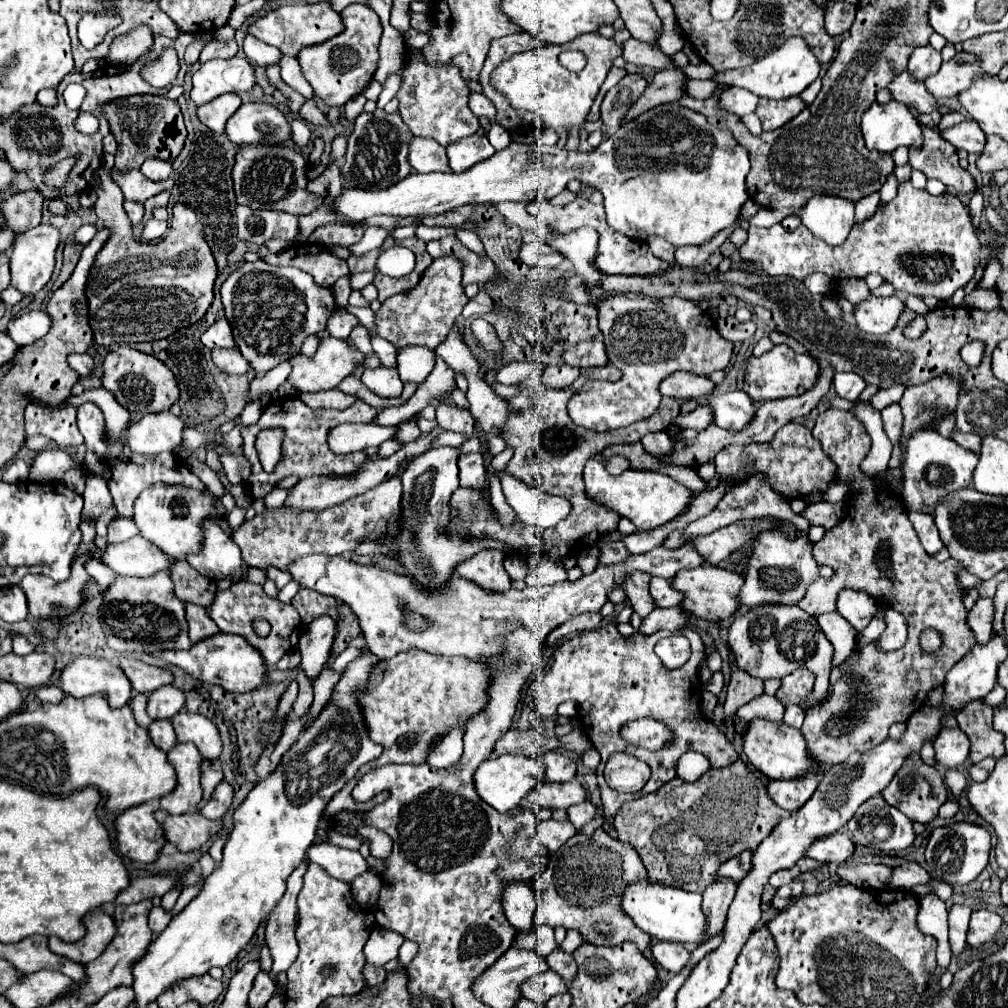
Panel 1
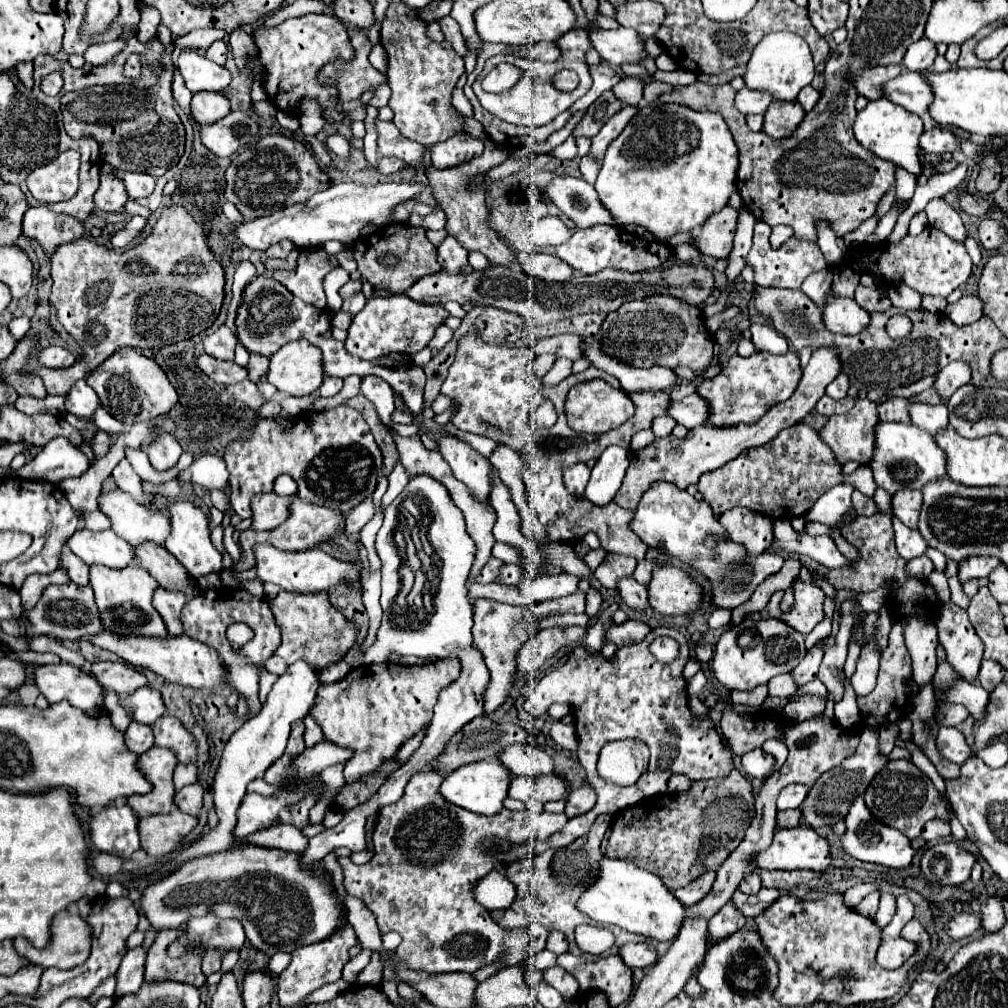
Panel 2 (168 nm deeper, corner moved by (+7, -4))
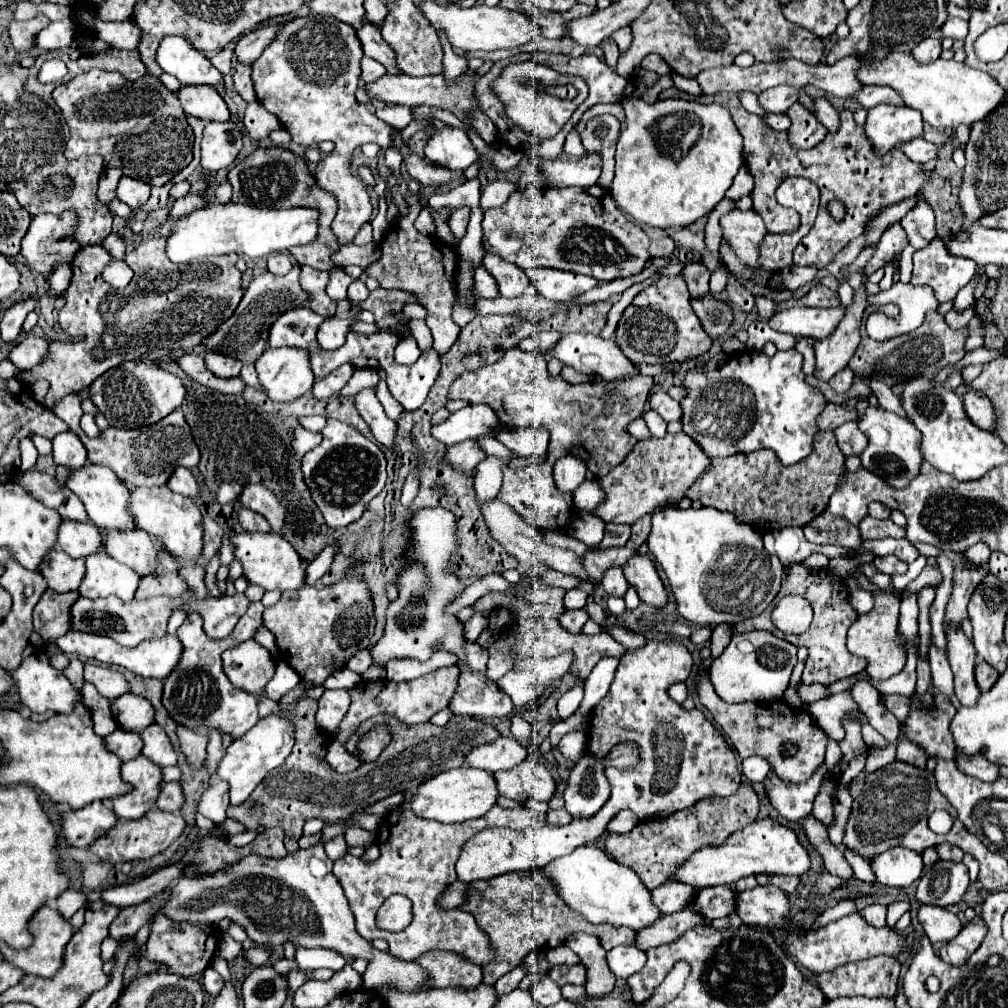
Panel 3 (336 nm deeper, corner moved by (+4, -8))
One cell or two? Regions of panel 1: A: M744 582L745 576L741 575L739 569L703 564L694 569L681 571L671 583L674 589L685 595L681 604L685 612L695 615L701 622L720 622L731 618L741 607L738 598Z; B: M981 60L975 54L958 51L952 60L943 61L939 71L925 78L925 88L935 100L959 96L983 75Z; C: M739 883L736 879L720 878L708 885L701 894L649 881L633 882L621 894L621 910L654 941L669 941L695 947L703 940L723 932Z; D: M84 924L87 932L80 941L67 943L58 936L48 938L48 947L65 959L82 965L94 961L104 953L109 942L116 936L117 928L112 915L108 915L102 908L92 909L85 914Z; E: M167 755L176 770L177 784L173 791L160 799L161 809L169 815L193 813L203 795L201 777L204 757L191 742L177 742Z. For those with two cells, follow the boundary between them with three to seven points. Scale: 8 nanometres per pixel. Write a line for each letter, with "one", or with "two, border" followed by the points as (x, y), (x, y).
A: one
B: one
C: two, border (703, 894), (701, 909), (707, 921), (706, 935), (708, 938)
D: one
E: one

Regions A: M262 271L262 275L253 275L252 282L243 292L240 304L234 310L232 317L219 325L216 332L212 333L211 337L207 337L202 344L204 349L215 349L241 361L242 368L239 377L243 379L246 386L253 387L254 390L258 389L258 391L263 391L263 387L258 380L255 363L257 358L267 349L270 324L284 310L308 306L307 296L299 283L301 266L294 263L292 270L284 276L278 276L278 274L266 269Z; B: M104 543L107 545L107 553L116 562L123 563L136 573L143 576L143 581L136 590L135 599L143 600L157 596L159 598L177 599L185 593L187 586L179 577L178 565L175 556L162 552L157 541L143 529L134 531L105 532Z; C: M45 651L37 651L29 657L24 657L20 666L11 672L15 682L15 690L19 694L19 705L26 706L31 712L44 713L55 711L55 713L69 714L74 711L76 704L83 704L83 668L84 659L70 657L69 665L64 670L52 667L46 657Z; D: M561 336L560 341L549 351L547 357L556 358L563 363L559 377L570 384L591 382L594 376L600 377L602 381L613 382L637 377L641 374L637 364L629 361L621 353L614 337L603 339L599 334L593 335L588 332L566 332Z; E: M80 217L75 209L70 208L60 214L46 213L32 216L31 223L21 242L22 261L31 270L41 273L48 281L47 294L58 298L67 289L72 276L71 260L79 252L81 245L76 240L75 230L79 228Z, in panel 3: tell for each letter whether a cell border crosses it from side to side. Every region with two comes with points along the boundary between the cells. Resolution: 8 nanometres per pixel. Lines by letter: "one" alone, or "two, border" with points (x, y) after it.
A: one
B: two, border (161, 550), (158, 553), (157, 566), (149, 575), (143, 576)
C: two, border (62, 670), (61, 672), (80, 690)
D: two, border (563, 365), (568, 364), (580, 372), (593, 376)
E: two, border (69, 263), (61, 263), (51, 273), (48, 280)

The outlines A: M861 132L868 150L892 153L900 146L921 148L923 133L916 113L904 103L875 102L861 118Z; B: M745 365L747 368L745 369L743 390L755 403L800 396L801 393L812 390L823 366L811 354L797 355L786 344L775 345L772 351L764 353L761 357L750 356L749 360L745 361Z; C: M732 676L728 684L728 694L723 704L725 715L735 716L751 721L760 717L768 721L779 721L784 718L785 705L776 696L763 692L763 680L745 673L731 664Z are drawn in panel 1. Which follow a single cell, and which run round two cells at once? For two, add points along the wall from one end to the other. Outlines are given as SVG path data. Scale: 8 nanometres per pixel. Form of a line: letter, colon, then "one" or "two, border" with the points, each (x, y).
A: one
B: one
C: two, border (763, 692), (746, 702), (735, 713), (736, 715)

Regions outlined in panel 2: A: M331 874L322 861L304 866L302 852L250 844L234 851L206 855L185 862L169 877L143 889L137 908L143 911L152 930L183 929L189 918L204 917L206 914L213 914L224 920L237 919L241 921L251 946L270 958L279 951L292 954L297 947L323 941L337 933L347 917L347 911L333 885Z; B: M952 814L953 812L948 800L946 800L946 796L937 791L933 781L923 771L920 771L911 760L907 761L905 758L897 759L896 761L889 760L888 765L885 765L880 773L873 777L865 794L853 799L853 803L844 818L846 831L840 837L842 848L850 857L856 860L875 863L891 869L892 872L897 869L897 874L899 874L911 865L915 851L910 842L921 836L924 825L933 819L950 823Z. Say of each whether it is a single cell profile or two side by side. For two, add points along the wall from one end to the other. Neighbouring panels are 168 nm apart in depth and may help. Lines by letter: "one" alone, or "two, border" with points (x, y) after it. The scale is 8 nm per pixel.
A: one
B: two, border (863, 796), (863, 802), (871, 814), (877, 820), (896, 828), (909, 842)

